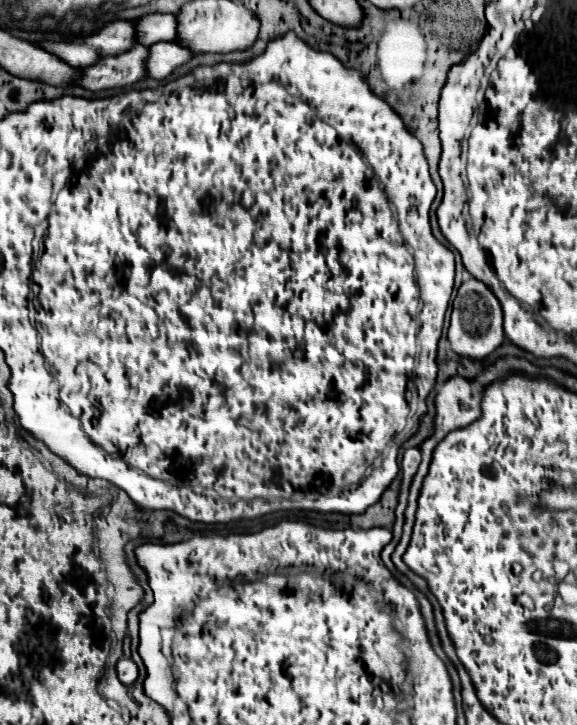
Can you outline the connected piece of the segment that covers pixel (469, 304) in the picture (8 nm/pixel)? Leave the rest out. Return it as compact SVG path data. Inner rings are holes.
M474 278L464 282L458 290L458 296L454 298L448 342L458 358L468 358L468 360L484 360L504 342L500 302L496 300L496 296L492 296L492 292L488 292L484 284L480 284Z

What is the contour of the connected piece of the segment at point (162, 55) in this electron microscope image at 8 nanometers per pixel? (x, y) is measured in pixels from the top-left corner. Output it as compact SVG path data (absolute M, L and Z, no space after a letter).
M164 42L164 44L154 44L150 48L148 60L146 60L146 76L164 80L178 68L180 64L188 62L192 58L192 52L188 54L186 48L180 48L176 42Z

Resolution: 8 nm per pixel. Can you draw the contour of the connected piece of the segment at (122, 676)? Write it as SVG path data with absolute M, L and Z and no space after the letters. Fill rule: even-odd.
M128 658L118 660L116 672L118 672L118 680L120 680L124 686L130 686L130 684L138 678L138 668L136 668L136 664L134 664L132 660L128 660Z

